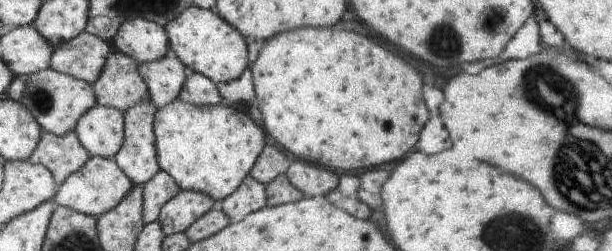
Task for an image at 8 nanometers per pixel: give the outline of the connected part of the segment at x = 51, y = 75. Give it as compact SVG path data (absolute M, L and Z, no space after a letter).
M47 68L38 71L33 75L26 76L26 79L20 102L29 110L43 132L51 132L57 137L61 137L67 132L73 132L77 120L97 104L97 97L95 97L92 85L54 69Z

